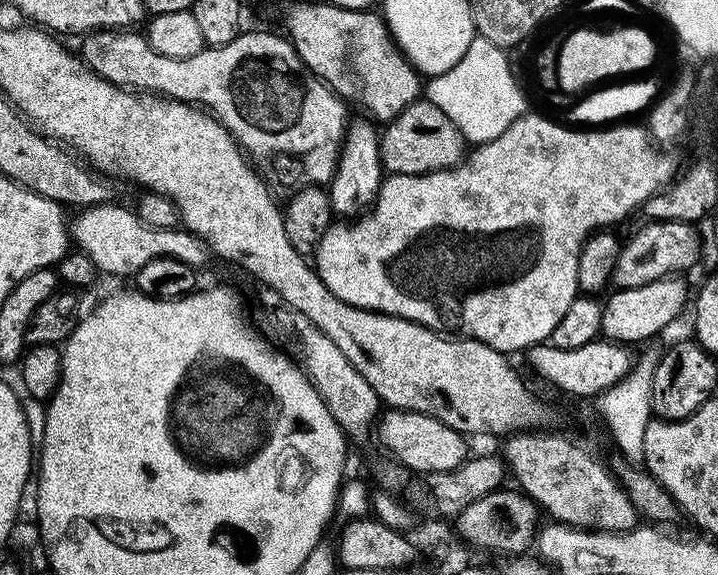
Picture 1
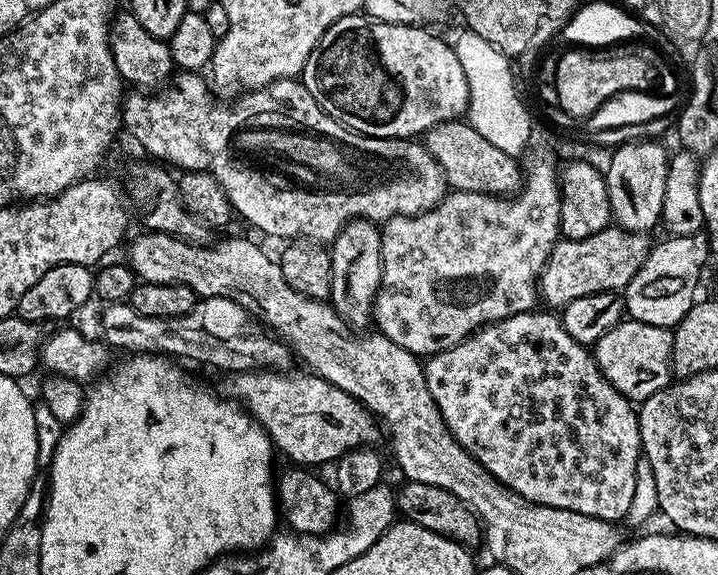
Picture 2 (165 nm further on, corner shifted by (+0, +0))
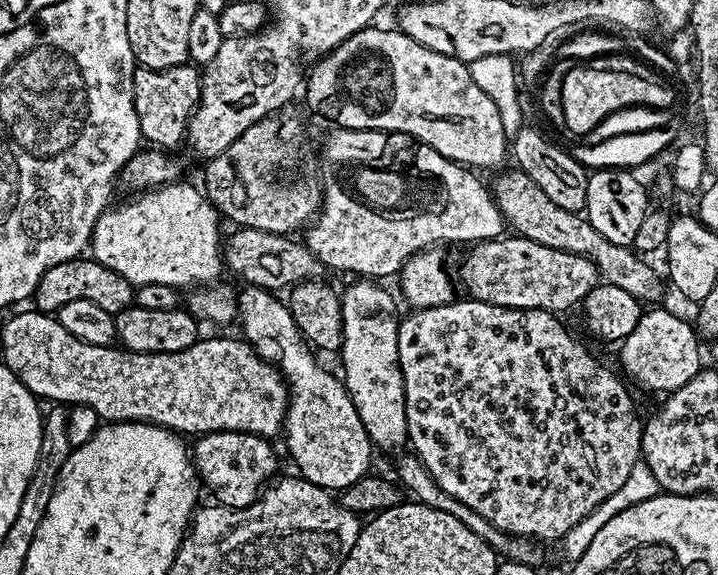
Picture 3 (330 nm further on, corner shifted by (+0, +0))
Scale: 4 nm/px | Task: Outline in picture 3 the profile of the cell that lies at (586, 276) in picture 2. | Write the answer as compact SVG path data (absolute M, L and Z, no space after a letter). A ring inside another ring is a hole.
M525 236L481 240L473 243L464 260L464 284L473 300L490 302L503 308L541 308L564 314L567 308L579 305L602 277L590 258L554 250Z

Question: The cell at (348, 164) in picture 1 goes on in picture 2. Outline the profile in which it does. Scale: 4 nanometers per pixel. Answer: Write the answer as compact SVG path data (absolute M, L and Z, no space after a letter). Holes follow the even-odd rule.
M352 220L330 241L332 253L332 294L330 303L337 314L356 330L373 323L372 305L382 276L381 229L370 220Z

